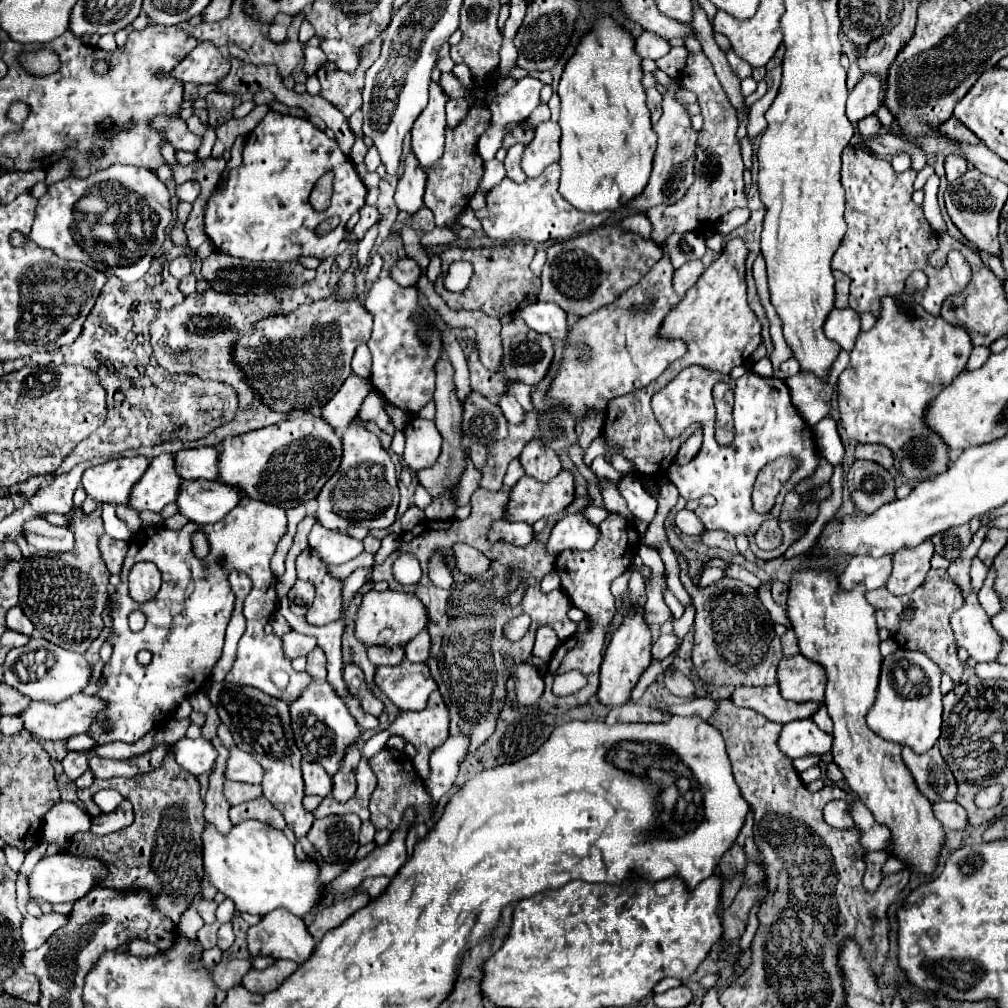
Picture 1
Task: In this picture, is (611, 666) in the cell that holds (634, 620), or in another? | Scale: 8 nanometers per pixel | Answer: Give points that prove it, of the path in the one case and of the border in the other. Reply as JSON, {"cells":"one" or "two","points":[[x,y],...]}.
{"cells":"one","points":[[630,643]]}

